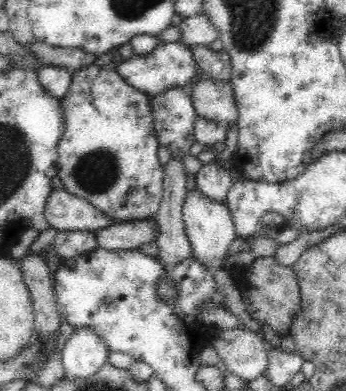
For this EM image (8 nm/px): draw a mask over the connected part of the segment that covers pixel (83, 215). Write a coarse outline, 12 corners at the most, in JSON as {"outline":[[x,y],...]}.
{"outline":[[65,190],[45,206],[50,227],[96,231],[115,220]]}

